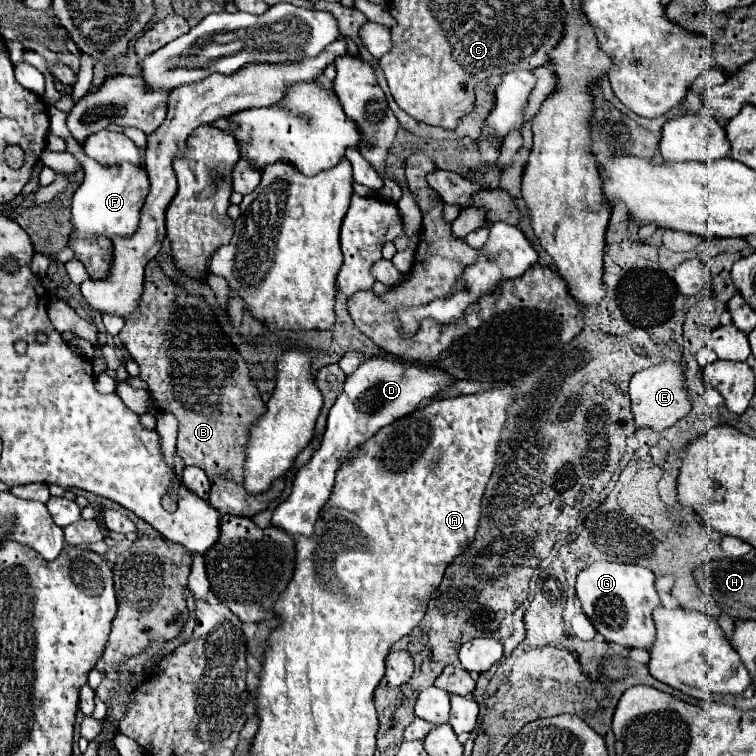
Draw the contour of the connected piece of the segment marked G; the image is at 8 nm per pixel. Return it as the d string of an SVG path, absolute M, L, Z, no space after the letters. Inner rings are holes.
M593 562L577 576L577 598L581 600L581 606L595 630L607 642L645 650L653 646L655 624L651 612L659 606L659 594L655 590L655 574L649 568L639 564Z

